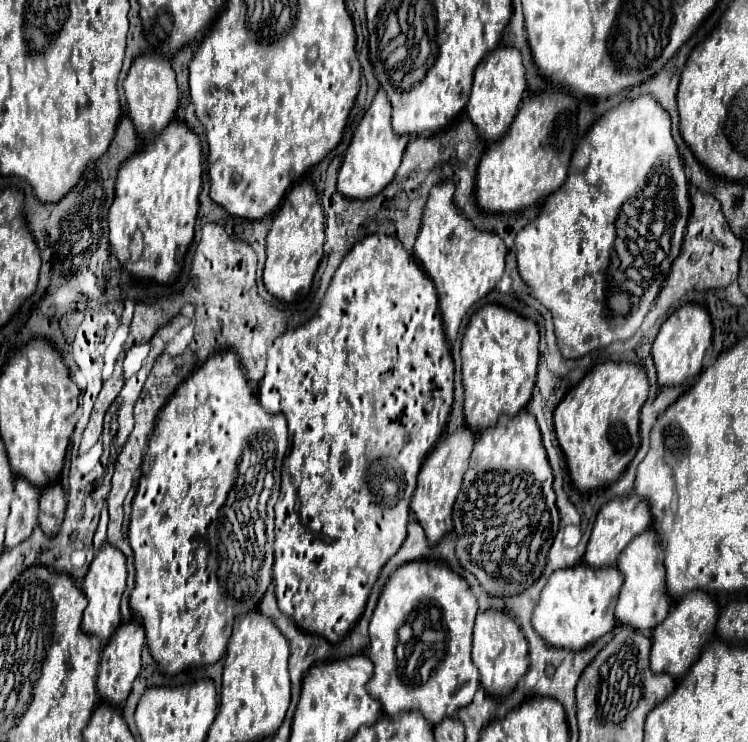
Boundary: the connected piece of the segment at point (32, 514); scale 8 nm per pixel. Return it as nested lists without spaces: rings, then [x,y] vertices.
[[[16,478],[16,496],[10,510],[10,522],[6,526],[6,548],[14,548],[24,542],[38,526],[38,498],[40,490],[28,486],[24,478]]]

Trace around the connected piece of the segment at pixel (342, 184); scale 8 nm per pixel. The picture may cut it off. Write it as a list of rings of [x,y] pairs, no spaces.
[[[378,90],[372,106],[366,110],[362,122],[358,124],[352,142],[346,150],[346,156],[342,160],[340,176],[338,176],[338,192],[344,198],[358,198],[358,200],[366,200],[380,194],[394,180],[406,144],[408,144],[408,136],[394,134],[390,126],[388,96],[384,94],[384,90]]]

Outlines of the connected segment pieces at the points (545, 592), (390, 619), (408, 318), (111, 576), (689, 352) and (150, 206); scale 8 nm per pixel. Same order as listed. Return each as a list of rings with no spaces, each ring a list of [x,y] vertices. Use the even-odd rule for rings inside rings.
[[[572,566],[556,570],[542,588],[538,606],[532,614],[532,626],[552,648],[584,650],[592,646],[600,636],[616,626],[612,610],[620,592],[620,572],[612,570],[588,570],[588,566]]]
[[[412,560],[402,564],[390,576],[370,620],[372,644],[368,650],[368,658],[374,662],[374,676],[368,682],[368,692],[382,702],[382,708],[388,716],[398,716],[408,710],[420,710],[424,718],[428,718],[428,722],[436,726],[446,716],[452,718],[460,708],[472,702],[476,690],[480,688],[480,674],[470,656],[476,612],[478,604],[468,582],[440,562]],[[422,602],[432,602],[432,606],[440,610],[442,632],[438,630],[438,642],[432,648],[432,660],[420,660],[420,666],[416,668],[402,668],[394,652],[398,644],[398,628]]]
[[[372,234],[350,250],[350,254],[338,266],[316,316],[304,326],[296,328],[292,334],[282,334],[270,346],[266,376],[260,382],[258,400],[266,412],[284,414],[288,420],[288,430],[290,430],[290,454],[288,454],[290,476],[282,476],[280,498],[276,502],[274,586],[276,586],[278,606],[284,614],[288,614],[294,620],[294,624],[300,630],[308,634],[324,636],[328,642],[336,644],[354,628],[354,624],[358,622],[358,618],[362,616],[366,608],[366,600],[370,596],[374,582],[378,580],[380,570],[406,540],[408,508],[410,508],[412,494],[416,490],[418,472],[422,468],[422,462],[430,454],[430,450],[436,446],[436,442],[444,434],[446,420],[448,420],[452,400],[454,400],[454,362],[452,362],[450,346],[446,344],[436,290],[428,274],[424,274],[418,260],[404,250],[400,240],[384,236],[384,234]]]
[[[104,544],[94,562],[90,564],[90,570],[82,582],[84,594],[88,598],[88,606],[84,610],[84,618],[80,622],[80,630],[86,634],[96,634],[102,642],[102,646],[110,640],[114,630],[120,626],[120,598],[126,588],[126,558],[120,550],[112,548],[110,544]]]
[[[684,304],[660,326],[660,332],[652,344],[652,358],[658,370],[658,386],[680,386],[686,378],[698,376],[704,364],[704,354],[712,344],[710,314],[700,304]]]
[[[174,120],[152,146],[124,162],[116,180],[116,198],[108,210],[110,252],[136,278],[172,284],[180,274],[178,262],[194,240],[198,196],[202,188],[202,146],[186,124]],[[136,234],[142,234],[140,252],[132,252]]]

